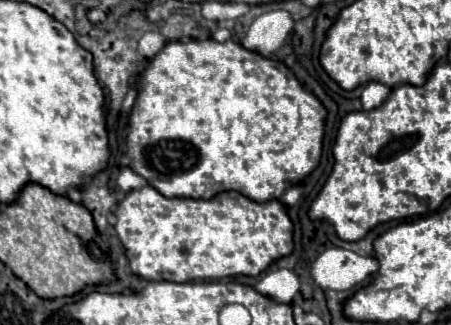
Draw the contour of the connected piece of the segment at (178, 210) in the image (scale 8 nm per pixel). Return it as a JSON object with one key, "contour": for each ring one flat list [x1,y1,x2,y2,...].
{"contour":[[154,186,128,192,116,210,116,232,126,250,130,270,146,280,166,282,194,282,194,280,220,280,226,276,258,276,272,262,292,254,294,226,280,200,258,204,238,192,222,192,212,200,192,198,166,198]]}

